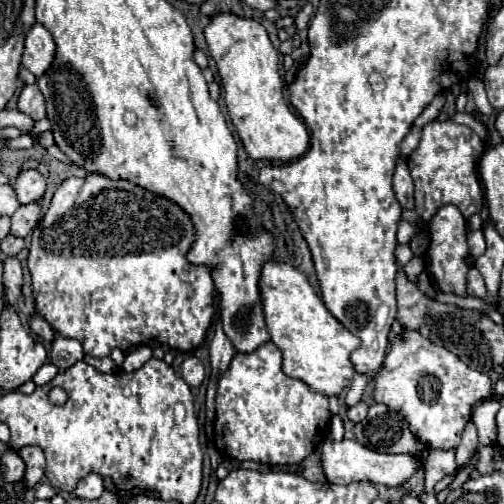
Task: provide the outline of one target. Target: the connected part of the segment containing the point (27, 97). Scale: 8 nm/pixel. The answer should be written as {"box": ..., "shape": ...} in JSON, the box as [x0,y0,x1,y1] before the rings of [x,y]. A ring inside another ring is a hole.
{"box":[17,84,45,120],"shape":[[[37,84],[25,86],[19,94],[17,100],[17,110],[31,116],[33,120],[43,120],[45,118],[45,100],[37,88]]]}

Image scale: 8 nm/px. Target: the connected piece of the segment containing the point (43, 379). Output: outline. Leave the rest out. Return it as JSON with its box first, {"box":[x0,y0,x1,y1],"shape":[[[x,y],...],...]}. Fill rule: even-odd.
{"box":[33,362,57,386],"shape":[[[47,362],[47,364],[43,364],[43,366],[35,372],[33,382],[35,382],[37,386],[43,386],[43,384],[47,384],[49,380],[53,380],[55,374],[57,374],[57,366],[51,364],[51,362]]]}

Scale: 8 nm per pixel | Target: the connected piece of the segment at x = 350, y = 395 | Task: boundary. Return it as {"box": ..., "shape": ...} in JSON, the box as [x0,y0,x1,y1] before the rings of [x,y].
{"box":[345,374,367,408],"shape":[[[355,374],[355,378],[353,378],[353,384],[351,384],[351,388],[349,388],[349,392],[347,392],[347,398],[345,398],[345,404],[347,404],[347,408],[351,408],[351,406],[355,406],[359,400],[361,400],[361,396],[363,396],[363,392],[365,392],[365,386],[367,386],[367,374]]]}

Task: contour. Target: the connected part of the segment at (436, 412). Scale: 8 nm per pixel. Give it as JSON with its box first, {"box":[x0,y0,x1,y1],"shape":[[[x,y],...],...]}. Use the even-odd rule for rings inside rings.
{"box":[375,330,493,448],"shape":[[[405,330],[403,338],[393,338],[385,364],[375,378],[375,402],[397,408],[409,422],[413,436],[427,448],[457,448],[473,406],[491,394],[493,386],[487,374],[469,368],[449,350],[411,330]]]}

